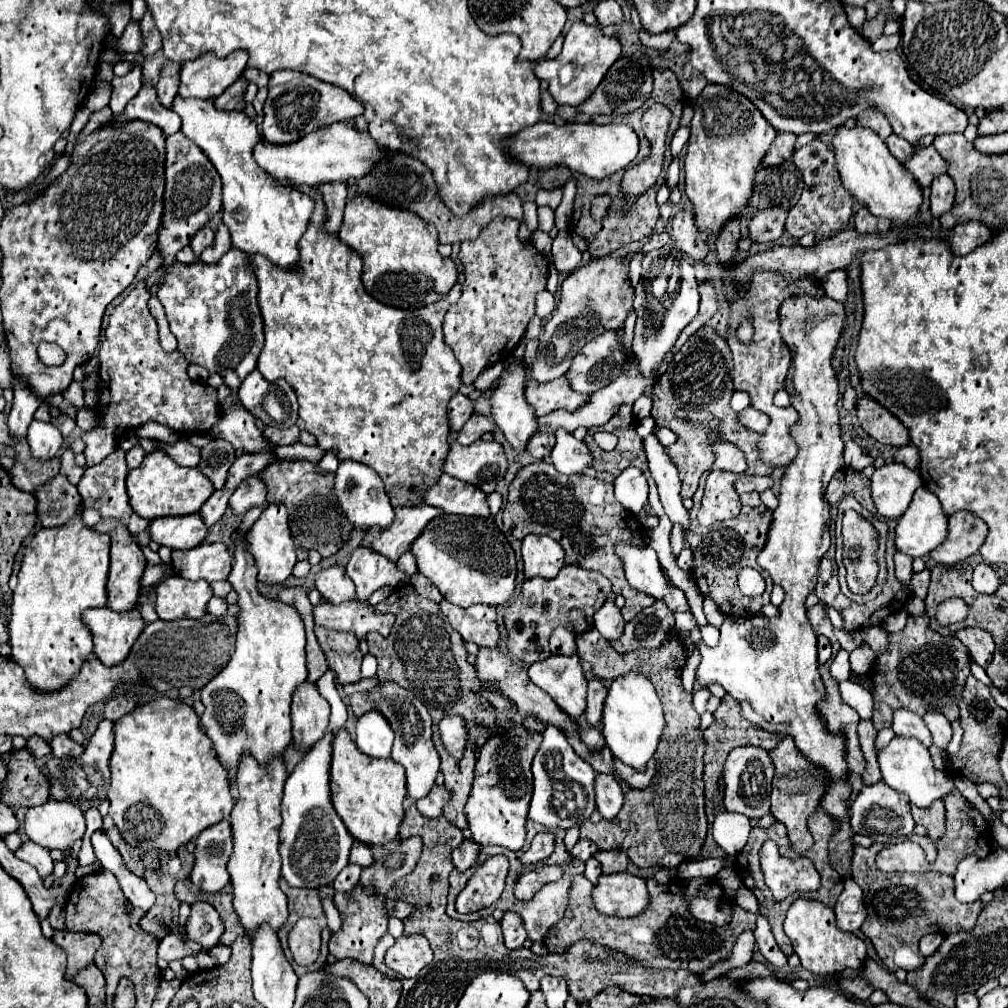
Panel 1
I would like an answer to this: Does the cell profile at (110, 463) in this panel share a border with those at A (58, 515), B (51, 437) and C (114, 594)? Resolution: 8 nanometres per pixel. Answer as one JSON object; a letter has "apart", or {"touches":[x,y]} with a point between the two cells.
{"A":{"touches":[79,494]},"B":"apart","C":{"touches":[122,523]}}

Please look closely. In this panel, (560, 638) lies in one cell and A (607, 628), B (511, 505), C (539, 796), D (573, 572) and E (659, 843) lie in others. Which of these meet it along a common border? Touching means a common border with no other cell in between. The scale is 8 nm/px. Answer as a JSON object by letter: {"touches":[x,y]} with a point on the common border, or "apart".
{"A":"apart","B":"apart","C":"apart","D":{"touches":[551,633]},"E":{"touches":[576,644]}}

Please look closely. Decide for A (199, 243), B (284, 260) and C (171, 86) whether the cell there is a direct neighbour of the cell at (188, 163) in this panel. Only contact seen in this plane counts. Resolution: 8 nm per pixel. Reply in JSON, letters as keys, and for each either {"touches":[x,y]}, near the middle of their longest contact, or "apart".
{"A":{"touches":[196,233]},"B":{"touches":[205,155]},"C":"apart"}

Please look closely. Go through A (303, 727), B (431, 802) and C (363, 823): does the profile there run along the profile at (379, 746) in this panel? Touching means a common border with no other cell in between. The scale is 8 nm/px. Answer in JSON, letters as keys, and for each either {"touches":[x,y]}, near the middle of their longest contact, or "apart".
{"A":"apart","B":"apart","C":{"touches":[366,754]}}

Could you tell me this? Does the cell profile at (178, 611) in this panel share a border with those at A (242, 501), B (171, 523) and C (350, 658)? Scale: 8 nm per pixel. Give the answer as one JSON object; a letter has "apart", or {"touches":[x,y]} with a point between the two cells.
{"A":"apart","B":"apart","C":"apart"}

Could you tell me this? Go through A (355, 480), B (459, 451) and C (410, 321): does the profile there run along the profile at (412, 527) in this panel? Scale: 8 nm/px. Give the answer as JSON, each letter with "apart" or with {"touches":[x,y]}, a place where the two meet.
{"A":{"touches":[384,526]},"B":"apart","C":{"touches":[408,506]}}

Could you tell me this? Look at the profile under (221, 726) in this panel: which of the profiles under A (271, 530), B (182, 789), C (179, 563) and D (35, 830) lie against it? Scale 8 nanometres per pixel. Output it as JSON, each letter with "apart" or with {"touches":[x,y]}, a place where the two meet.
{"A":{"touches":[253,558]},"B":{"touches":[212,745]},"C":{"touches":[231,565]},"D":"apart"}

